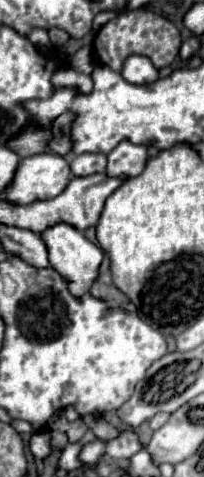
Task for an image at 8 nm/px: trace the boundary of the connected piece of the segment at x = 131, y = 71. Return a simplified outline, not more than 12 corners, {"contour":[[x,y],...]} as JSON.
{"contour":[[148,57],[126,59],[122,77],[132,85],[158,79]]}

